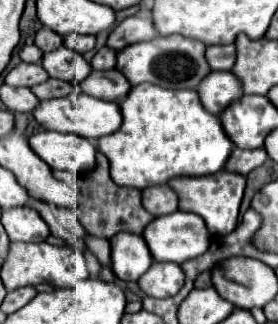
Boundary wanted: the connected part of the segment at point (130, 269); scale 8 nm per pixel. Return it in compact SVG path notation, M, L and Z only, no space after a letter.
M119 232L111 240L111 270L121 280L137 282L143 272L153 264L153 256L143 240L143 236Z

